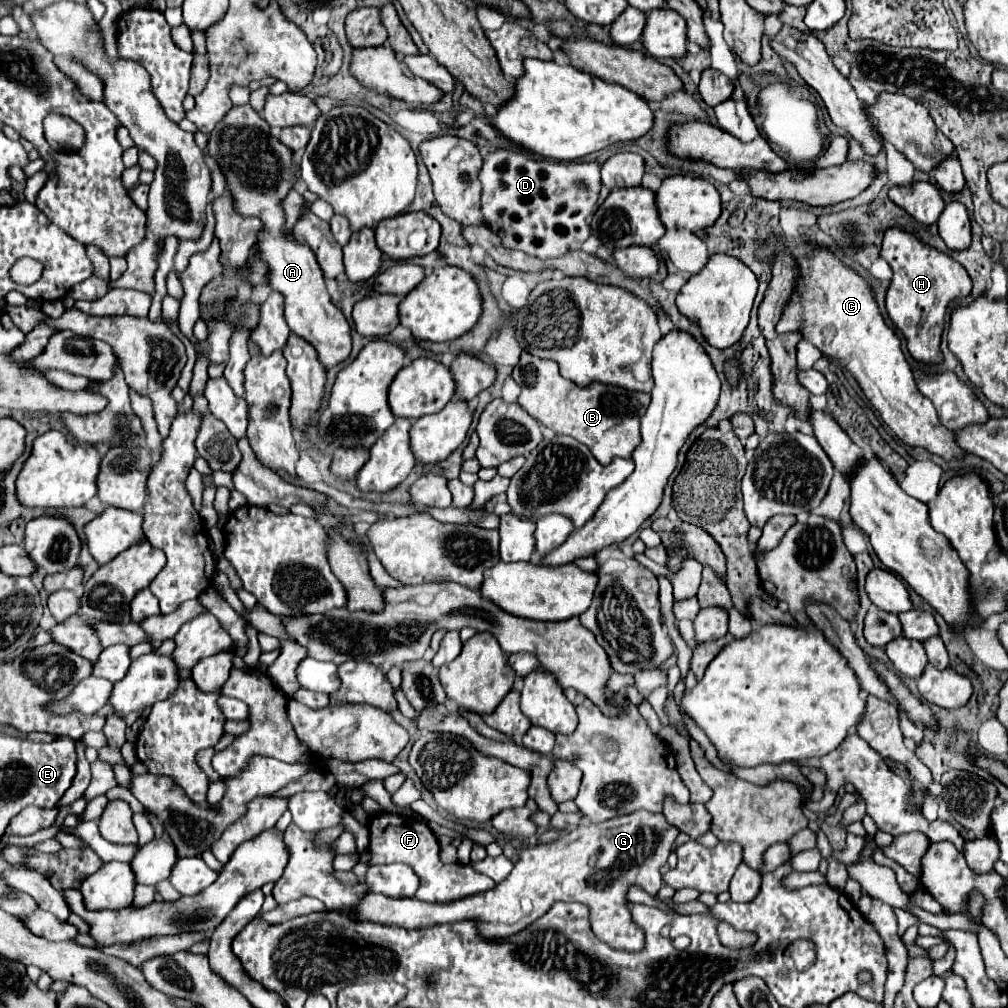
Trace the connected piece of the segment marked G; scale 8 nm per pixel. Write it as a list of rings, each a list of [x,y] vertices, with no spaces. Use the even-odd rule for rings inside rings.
[[[640,810],[636,814],[618,816],[600,824],[578,826],[550,844],[532,844],[522,848],[506,882],[498,884],[486,894],[476,894],[474,898],[462,898],[458,902],[438,906],[416,898],[386,898],[370,892],[360,898],[358,908],[338,912],[354,920],[400,926],[406,930],[474,920],[482,938],[500,940],[526,930],[532,922],[544,916],[556,900],[582,902],[590,908],[590,926],[598,940],[606,942],[614,950],[636,954],[644,950],[644,930],[630,916],[628,890],[630,886],[640,886],[648,894],[658,892],[662,886],[660,868],[668,862],[678,834],[680,830],[668,824],[662,814]],[[592,856],[596,856],[594,866],[590,866]]]

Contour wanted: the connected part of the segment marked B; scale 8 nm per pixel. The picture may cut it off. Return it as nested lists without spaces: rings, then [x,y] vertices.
[[[522,352],[520,362],[514,366],[512,378],[522,388],[518,404],[526,412],[552,428],[556,434],[566,434],[586,444],[600,464],[610,464],[614,456],[630,458],[640,442],[640,416],[650,404],[650,396],[644,392],[630,392],[620,386],[608,386],[592,382],[588,386],[578,386],[572,380],[560,376],[558,364],[554,360],[544,360]]]

